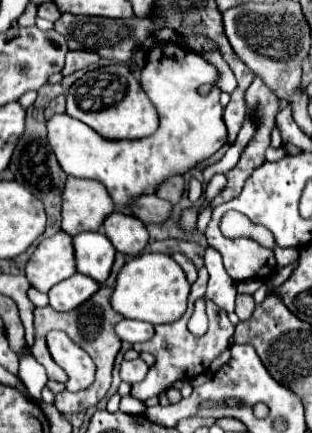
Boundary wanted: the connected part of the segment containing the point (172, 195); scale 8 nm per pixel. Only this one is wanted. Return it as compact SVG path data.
M172 176L170 180L166 180L166 184L162 184L162 188L158 188L156 196L164 198L164 200L168 200L168 202L172 202L172 204L176 204L176 202L182 198L184 188L186 188L184 176Z

